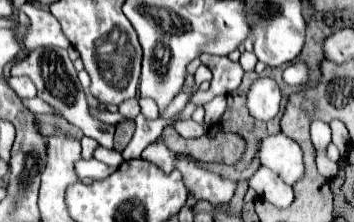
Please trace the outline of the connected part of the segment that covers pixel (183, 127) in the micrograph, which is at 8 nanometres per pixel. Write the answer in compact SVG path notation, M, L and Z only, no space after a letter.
M188 119L188 121L178 121L178 123L176 123L176 129L178 129L178 133L180 133L184 139L198 139L198 137L202 137L202 135L208 131L206 125L194 123L192 119Z

